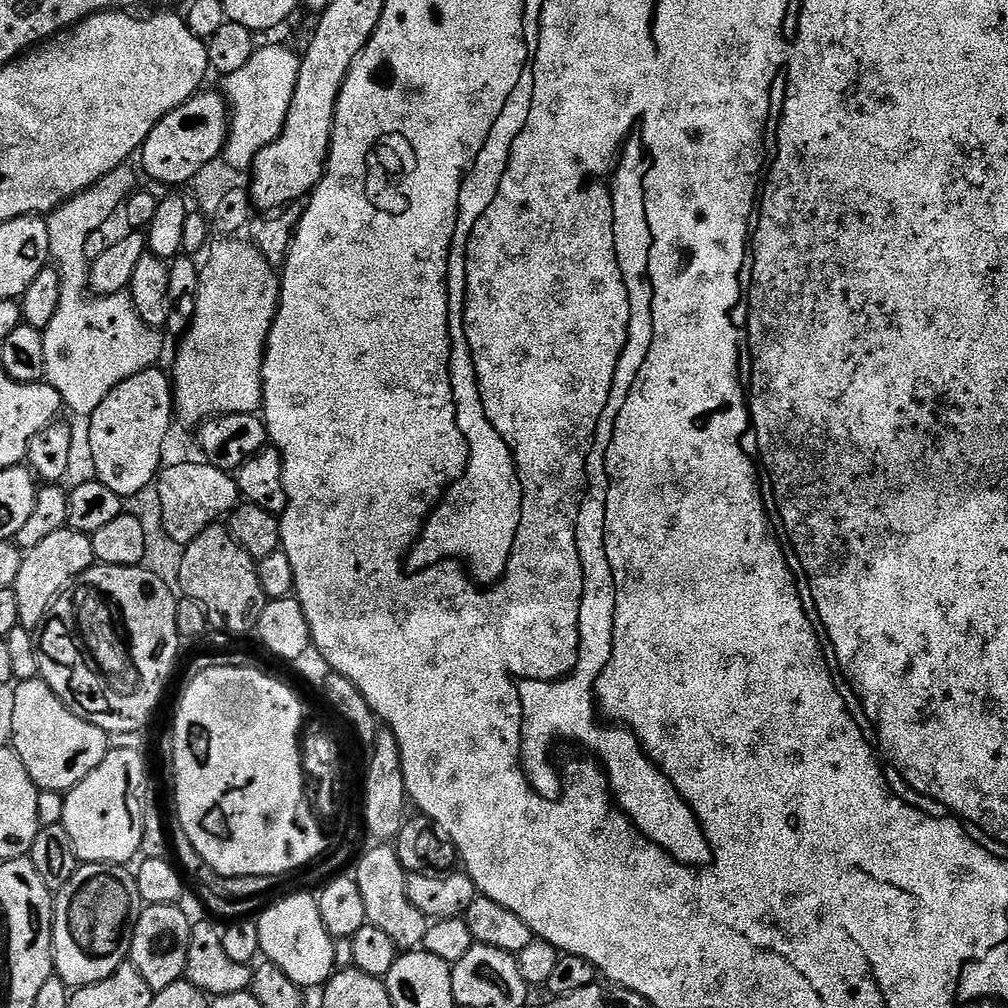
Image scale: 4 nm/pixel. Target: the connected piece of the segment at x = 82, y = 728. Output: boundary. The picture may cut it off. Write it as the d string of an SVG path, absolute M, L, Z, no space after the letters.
M42 679L21 680L12 690L11 747L26 762L37 788L48 794L67 794L106 758L109 733L75 716Z

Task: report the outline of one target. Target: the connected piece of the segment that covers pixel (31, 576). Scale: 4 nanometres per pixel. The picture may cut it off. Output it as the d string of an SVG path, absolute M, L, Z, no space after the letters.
M63 527L50 534L34 550L24 553L22 570L18 570L15 590L18 594L18 618L20 627L35 633L43 625L48 609L60 595L77 580L86 569L92 567L96 555L91 535Z

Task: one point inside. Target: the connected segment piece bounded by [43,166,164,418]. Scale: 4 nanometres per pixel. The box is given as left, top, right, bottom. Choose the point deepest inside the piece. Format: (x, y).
(94, 343)

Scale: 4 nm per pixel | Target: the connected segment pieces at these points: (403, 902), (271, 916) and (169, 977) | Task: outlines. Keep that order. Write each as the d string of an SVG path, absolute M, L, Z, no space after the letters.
M372 846L360 860L354 871L358 890L362 890L362 906L366 906L366 921L373 924L382 934L387 934L390 942L398 950L416 950L421 947L430 927L430 921L414 906L408 897L408 877L395 847Z
M300 892L297 896L288 896L277 904L272 904L261 916L258 916L258 934L260 950L267 963L276 964L299 988L319 989L327 984L334 974L334 946L336 940L326 930L320 913L320 901L315 895L307 896Z
M150 904L141 911L132 931L132 945L128 947L130 962L146 978L153 993L166 990L174 982L185 979L187 951L190 950L193 921L175 904Z

